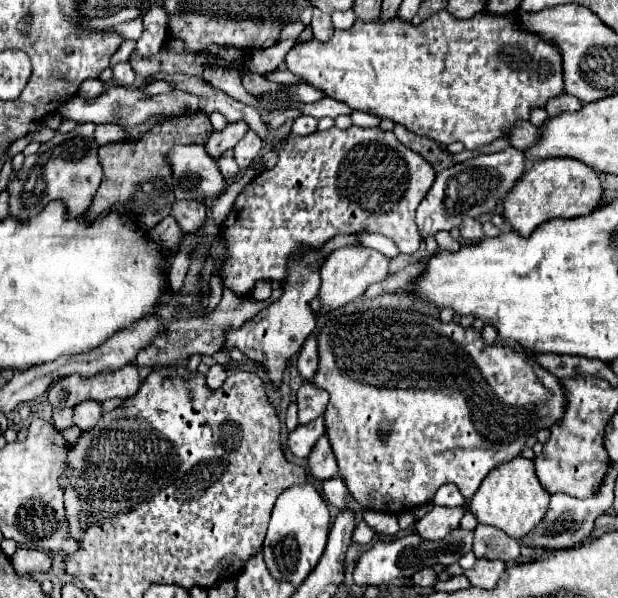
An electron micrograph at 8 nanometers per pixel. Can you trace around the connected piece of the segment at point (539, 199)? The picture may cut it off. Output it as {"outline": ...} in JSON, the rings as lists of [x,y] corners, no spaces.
{"outline":[[[546,158],[532,164],[504,198],[504,218],[520,236],[530,236],[542,222],[552,218],[588,216],[600,206],[602,194],[600,174],[592,166],[574,158]]]}

